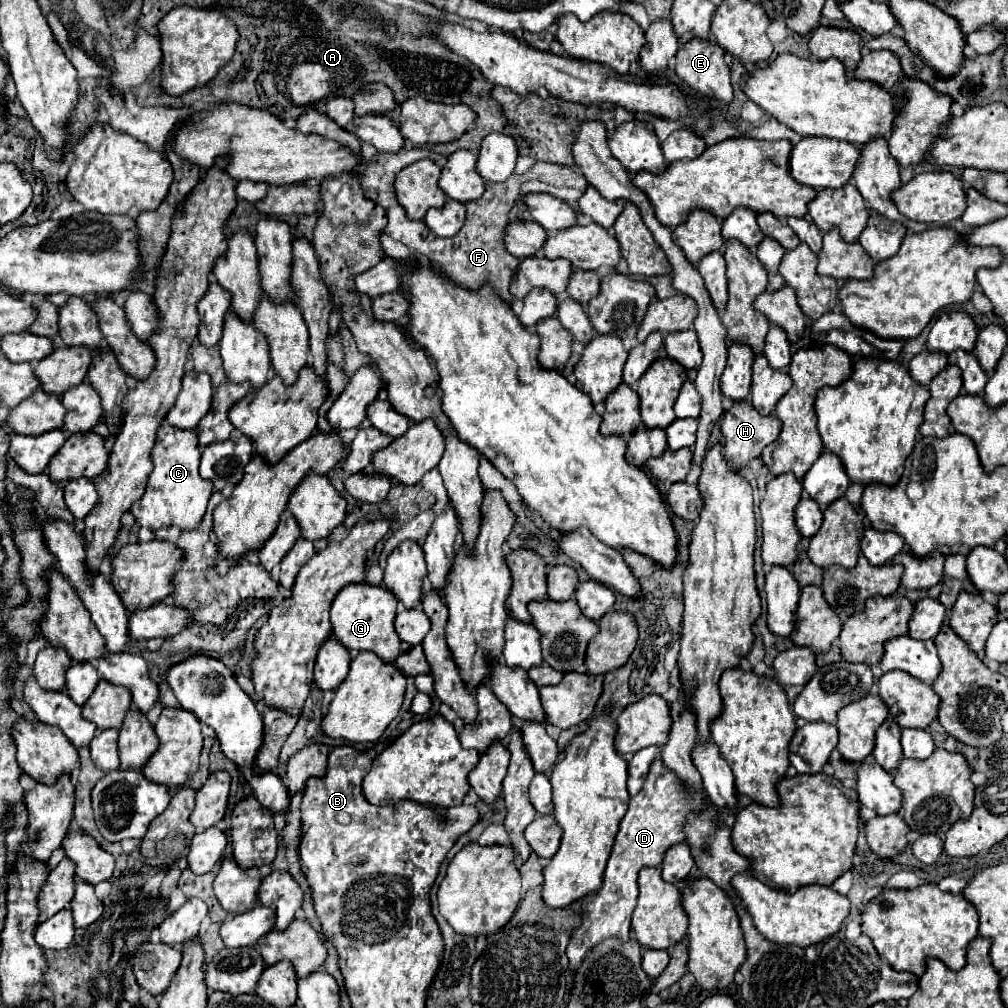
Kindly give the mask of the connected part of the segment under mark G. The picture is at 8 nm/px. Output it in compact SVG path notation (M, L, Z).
M349 584L337 594L331 606L333 636L347 650L369 650L377 654L383 662L393 662L401 650L401 640L397 640L397 632L393 628L395 614L397 598L389 594L389 590L371 584Z

